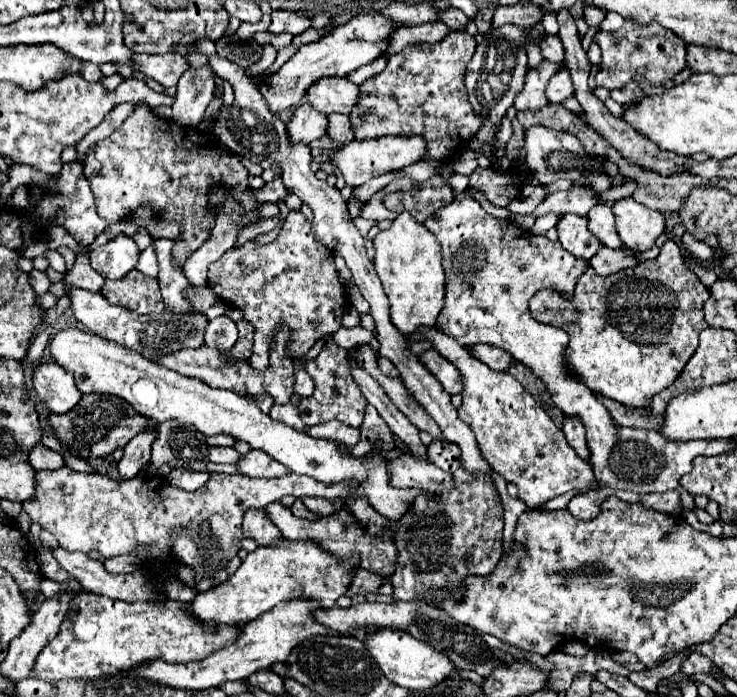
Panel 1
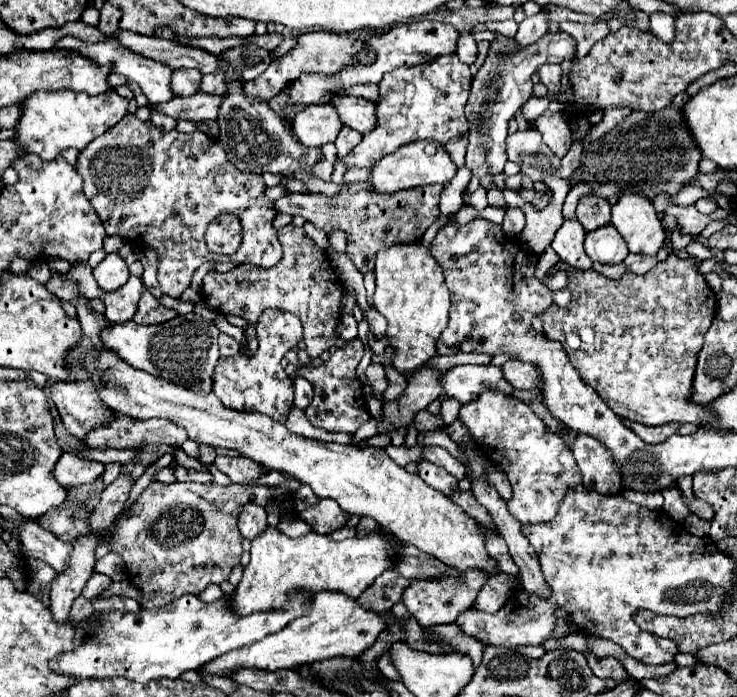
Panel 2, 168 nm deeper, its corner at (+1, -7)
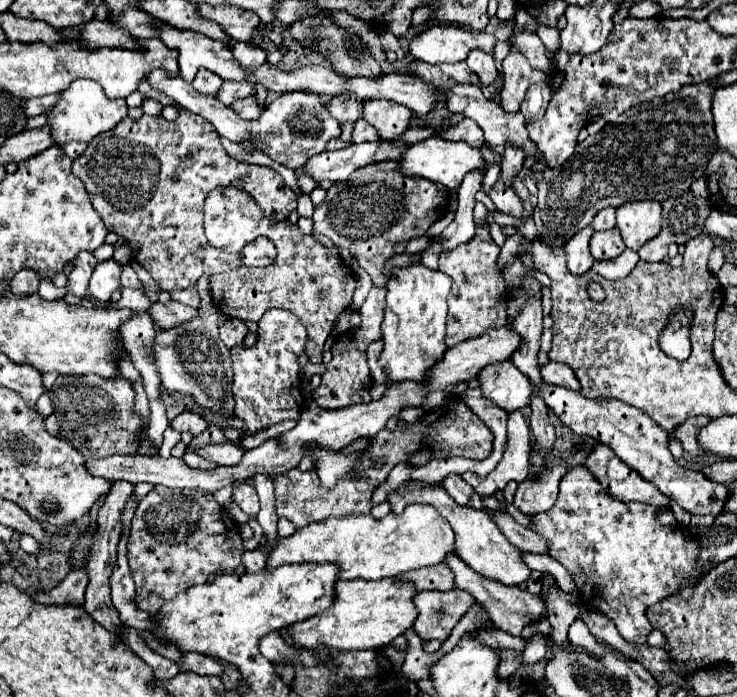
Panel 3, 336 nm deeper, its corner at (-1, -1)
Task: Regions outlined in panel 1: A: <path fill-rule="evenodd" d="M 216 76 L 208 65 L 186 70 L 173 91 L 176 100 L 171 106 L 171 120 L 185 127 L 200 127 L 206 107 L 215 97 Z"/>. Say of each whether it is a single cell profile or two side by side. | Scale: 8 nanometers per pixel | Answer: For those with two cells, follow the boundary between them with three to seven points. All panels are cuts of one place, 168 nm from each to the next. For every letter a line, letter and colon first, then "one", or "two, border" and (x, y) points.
A: one

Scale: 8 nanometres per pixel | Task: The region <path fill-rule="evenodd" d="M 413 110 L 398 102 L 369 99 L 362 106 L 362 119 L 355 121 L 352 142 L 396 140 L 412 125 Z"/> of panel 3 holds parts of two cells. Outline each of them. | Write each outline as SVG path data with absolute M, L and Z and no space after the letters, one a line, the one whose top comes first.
M369 99L362 106L362 119L374 126L382 140L396 140L412 125L413 110L398 102Z
M359 119L354 123L354 129L352 132L352 142L356 144L364 142L376 142L382 141L380 138L377 129L374 129L374 126L368 125L363 119Z

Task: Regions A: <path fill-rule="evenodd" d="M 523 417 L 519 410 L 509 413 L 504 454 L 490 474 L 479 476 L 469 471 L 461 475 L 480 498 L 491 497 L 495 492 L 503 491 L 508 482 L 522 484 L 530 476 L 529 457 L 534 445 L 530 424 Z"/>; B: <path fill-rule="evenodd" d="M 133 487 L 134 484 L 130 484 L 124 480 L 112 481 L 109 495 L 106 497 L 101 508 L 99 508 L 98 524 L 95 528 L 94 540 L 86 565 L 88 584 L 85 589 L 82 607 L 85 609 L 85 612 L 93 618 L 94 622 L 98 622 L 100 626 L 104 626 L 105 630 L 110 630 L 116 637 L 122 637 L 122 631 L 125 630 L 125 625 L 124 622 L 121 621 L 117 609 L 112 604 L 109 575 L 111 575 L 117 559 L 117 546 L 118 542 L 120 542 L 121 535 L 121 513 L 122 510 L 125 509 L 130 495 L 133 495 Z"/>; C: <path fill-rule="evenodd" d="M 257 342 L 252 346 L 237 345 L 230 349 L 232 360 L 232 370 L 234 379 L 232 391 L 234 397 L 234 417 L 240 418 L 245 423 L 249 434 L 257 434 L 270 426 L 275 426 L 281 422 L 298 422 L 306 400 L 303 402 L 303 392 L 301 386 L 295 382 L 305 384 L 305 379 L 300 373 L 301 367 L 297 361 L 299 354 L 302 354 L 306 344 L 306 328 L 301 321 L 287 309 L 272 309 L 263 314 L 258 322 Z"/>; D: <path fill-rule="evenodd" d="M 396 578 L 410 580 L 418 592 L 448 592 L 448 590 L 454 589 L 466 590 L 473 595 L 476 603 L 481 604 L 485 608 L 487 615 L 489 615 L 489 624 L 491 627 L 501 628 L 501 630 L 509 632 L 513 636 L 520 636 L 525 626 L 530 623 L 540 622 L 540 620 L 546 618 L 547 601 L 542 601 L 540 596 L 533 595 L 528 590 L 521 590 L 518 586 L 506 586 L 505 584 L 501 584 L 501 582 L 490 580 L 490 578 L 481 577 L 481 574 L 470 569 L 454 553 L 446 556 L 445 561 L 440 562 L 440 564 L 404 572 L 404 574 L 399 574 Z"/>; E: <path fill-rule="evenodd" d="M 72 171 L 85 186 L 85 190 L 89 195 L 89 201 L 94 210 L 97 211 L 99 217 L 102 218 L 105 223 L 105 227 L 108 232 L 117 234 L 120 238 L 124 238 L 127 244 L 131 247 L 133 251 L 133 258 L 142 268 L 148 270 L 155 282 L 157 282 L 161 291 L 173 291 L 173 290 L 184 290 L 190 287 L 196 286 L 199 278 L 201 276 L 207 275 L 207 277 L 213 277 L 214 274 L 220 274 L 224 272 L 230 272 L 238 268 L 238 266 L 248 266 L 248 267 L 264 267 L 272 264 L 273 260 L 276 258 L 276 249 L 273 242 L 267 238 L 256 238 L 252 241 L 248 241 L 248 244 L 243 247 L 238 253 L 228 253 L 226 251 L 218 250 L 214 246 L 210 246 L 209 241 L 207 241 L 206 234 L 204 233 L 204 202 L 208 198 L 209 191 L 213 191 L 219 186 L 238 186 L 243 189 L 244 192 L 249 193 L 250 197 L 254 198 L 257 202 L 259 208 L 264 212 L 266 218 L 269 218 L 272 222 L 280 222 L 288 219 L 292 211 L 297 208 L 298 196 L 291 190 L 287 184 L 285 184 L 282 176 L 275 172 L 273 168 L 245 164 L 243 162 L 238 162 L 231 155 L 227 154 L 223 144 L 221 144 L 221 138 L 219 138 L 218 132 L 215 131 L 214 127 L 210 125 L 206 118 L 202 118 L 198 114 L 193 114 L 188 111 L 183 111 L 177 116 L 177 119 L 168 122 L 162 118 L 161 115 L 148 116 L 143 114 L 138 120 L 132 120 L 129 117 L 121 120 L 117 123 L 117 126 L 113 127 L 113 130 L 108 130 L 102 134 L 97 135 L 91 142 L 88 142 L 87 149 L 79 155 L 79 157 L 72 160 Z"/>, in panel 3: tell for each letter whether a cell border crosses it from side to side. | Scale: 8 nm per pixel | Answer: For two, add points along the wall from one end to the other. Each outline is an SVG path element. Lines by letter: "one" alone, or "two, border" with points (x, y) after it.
A: one
B: one
C: one
D: two, border (446, 561), (453, 574), (456, 588)
E: one

